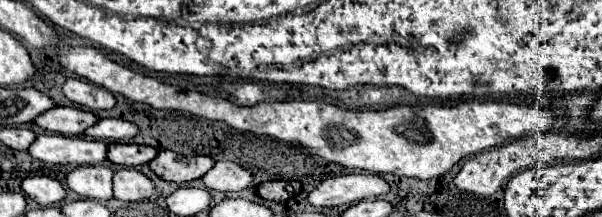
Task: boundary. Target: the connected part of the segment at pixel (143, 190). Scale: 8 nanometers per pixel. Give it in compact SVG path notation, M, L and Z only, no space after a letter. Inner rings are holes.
M120 169L114 173L114 197L120 201L144 201L156 197L152 179L136 169Z

